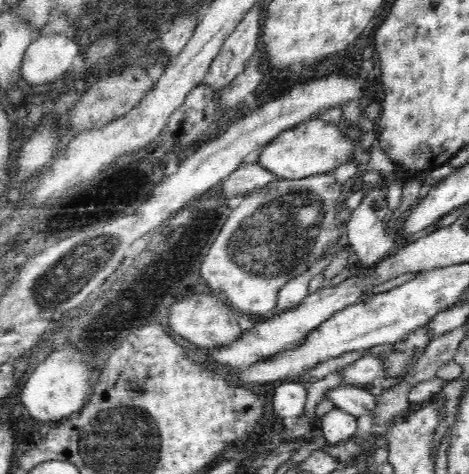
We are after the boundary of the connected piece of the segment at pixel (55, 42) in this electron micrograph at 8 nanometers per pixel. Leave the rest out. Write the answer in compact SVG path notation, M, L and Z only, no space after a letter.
M65 34L39 36L22 55L20 77L31 86L63 79L73 60L81 56L79 46Z

